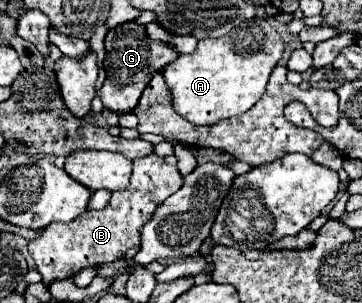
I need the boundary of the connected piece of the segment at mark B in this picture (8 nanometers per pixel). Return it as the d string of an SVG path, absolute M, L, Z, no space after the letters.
M158 155L134 159L130 189L114 193L102 211L84 211L70 223L50 223L44 233L28 245L44 285L74 277L84 267L100 267L118 261L130 247L140 245L140 229L150 221L158 205L182 187L182 181L184 177L178 167L166 165Z

